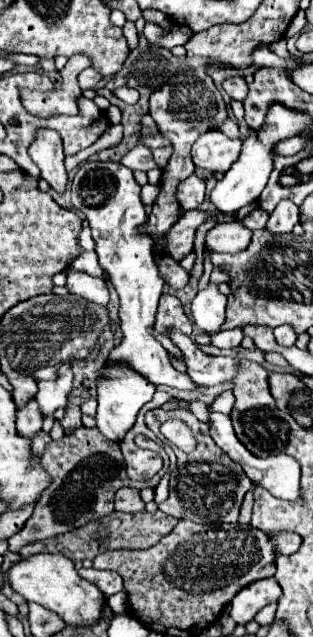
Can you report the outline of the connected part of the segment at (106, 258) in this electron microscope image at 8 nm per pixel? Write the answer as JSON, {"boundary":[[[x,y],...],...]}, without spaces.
{"boundary":[[[112,161],[82,163],[72,181],[72,203],[86,215],[96,243],[94,251],[98,255],[98,263],[110,273],[112,285],[120,295],[120,327],[124,337],[122,343],[110,353],[110,361],[128,363],[154,385],[198,391],[200,385],[196,385],[188,375],[176,371],[170,365],[168,351],[150,335],[150,327],[156,323],[156,307],[162,295],[164,279],[154,265],[154,239],[140,231],[140,225],[148,221],[148,215],[140,201],[140,185],[136,183],[132,171],[122,163]]]}

